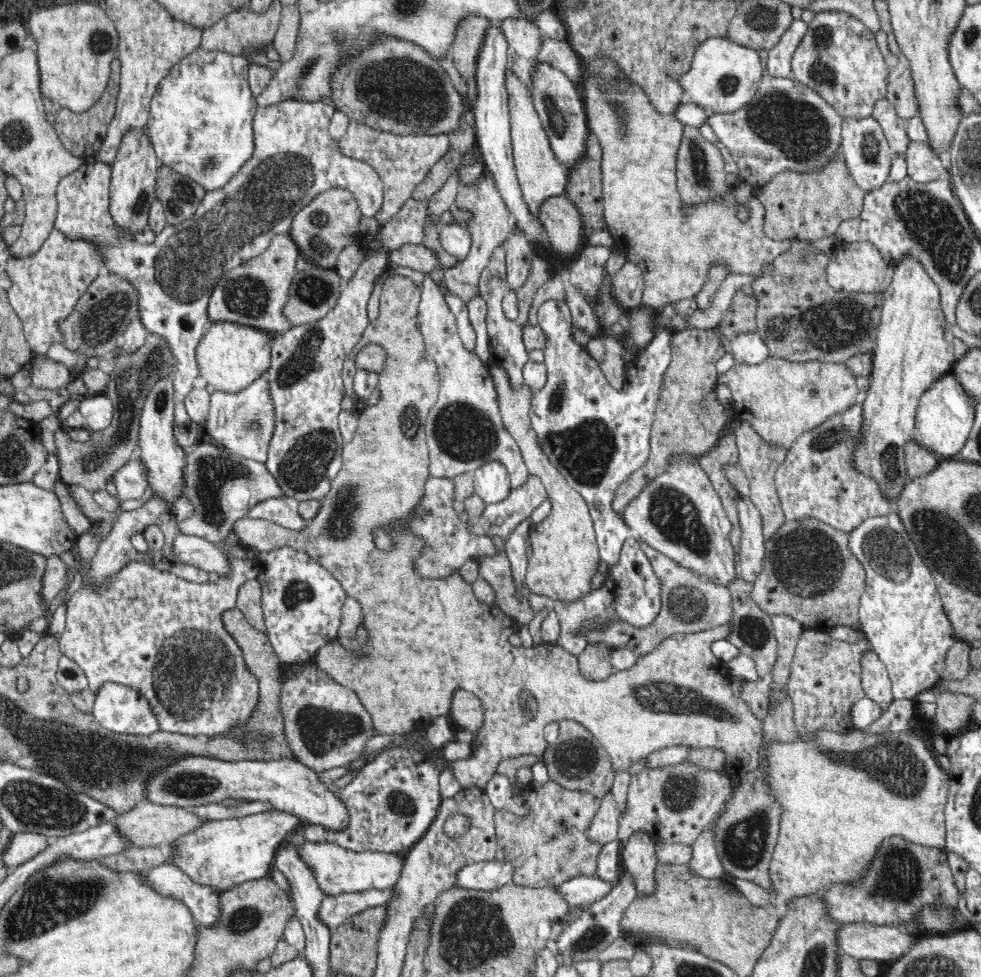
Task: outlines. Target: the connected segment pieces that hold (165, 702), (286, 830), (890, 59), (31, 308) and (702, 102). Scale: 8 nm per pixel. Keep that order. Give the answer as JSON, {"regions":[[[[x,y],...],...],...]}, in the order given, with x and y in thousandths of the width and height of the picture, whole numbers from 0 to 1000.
{"regions":[[[[238,538],[234,540],[232,551],[228,553],[228,566],[234,574],[234,585],[228,590],[222,590],[220,596],[202,597],[196,596],[182,590],[177,589],[173,584],[165,584],[155,578],[151,578],[141,574],[129,575],[121,584],[109,592],[109,595],[101,602],[94,603],[90,597],[85,597],[85,601],[77,605],[68,615],[66,644],[60,655],[60,667],[67,670],[69,675],[74,676],[86,687],[90,695],[91,705],[97,710],[96,725],[94,730],[97,738],[114,749],[124,752],[141,752],[151,753],[161,748],[169,748],[170,750],[181,750],[202,755],[216,755],[220,752],[232,752],[243,756],[245,760],[251,758],[260,758],[263,754],[260,749],[250,749],[248,743],[254,736],[256,729],[260,726],[264,715],[264,698],[263,695],[251,684],[249,668],[243,662],[238,651],[229,644],[227,640],[227,626],[241,621],[242,605],[245,598],[253,592],[261,593],[261,582],[259,581],[259,573],[242,572],[239,569],[241,559],[247,559],[243,550],[239,547]]],[[[281,828],[245,837],[213,839],[174,863],[176,870],[170,883],[186,889],[194,901],[205,907],[234,912],[249,903],[274,898],[280,883],[280,871],[306,845],[305,835]]],[[[899,31],[893,34],[893,46],[905,67],[905,88],[903,100],[913,112],[914,118],[920,122],[932,121],[937,117],[929,72],[925,63],[909,54],[905,49],[905,36]]],[[[56,231],[37,260],[29,264],[8,264],[4,279],[12,286],[12,293],[7,302],[21,328],[24,344],[34,360],[47,362],[53,350],[62,351],[60,330],[70,324],[92,290],[105,278],[104,274],[105,266],[97,248],[85,244],[68,244]]],[[[739,36],[722,39],[713,45],[707,52],[703,70],[690,80],[690,84],[696,90],[700,102],[722,115],[744,117],[769,103],[778,75],[773,52],[754,47]]]]}

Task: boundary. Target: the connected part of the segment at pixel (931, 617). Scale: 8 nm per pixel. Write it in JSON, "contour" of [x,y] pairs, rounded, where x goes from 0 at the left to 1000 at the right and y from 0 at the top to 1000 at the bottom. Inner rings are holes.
{"contour":[[[909,522],[907,527],[885,530],[865,545],[865,562],[882,583],[882,606],[876,616],[876,637],[882,651],[889,658],[894,672],[901,678],[909,699],[913,716],[932,715],[940,706],[949,704],[958,694],[966,665],[976,653],[966,629],[961,623],[959,609],[954,602],[952,591],[937,568],[933,557]]]}

